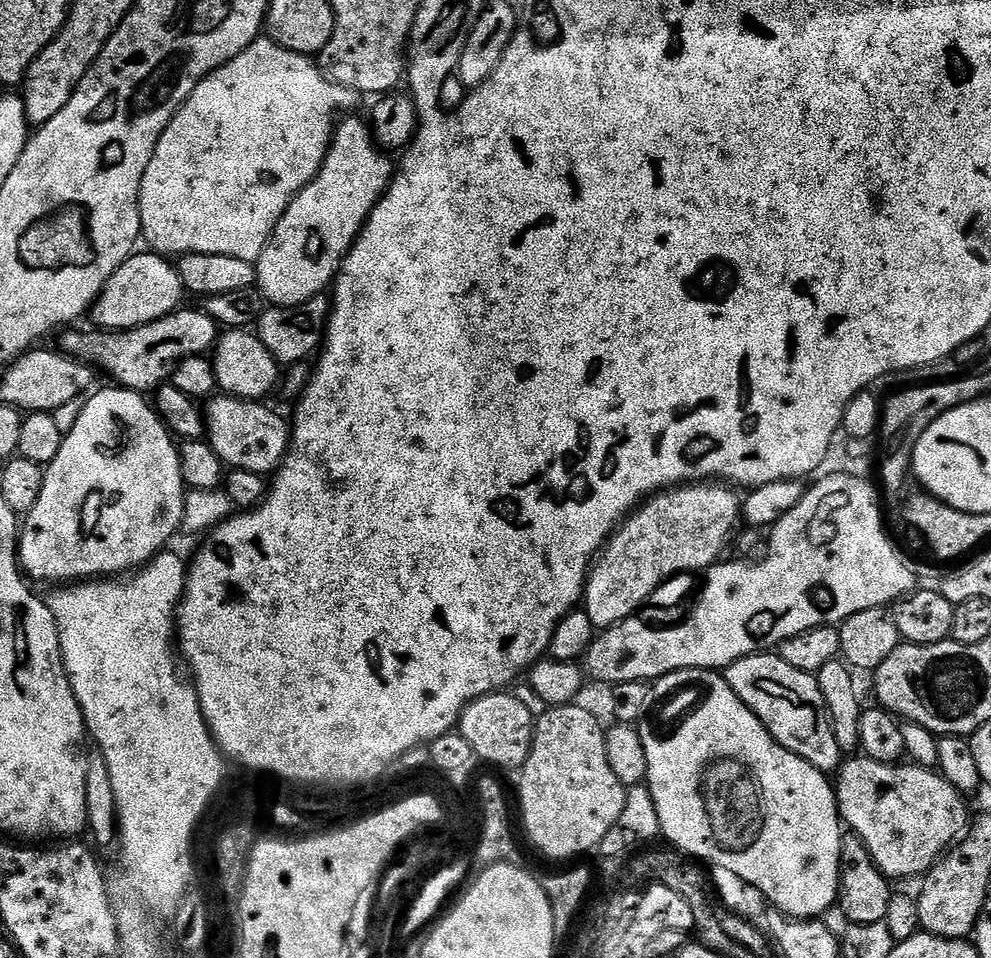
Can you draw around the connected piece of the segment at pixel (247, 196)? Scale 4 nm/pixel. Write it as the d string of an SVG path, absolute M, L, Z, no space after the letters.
M267 38L256 39L246 50L242 50L242 54L238 54L238 58L226 62L206 79L198 82L190 98L186 98L184 105L177 110L174 118L166 126L166 130L158 138L158 146L154 146L154 158L150 158L150 166L146 166L146 174L142 174L140 187L140 231L143 243L152 252L161 253L168 258L179 258L193 252L194 254L226 254L230 258L242 258L253 262L259 260L292 199L315 178L320 167L324 165L328 147L332 145L332 133L338 123L336 112L351 113L355 109L352 107L355 106L356 100L358 93L329 80L324 74L324 69L313 57L299 56L296 52L286 50Z

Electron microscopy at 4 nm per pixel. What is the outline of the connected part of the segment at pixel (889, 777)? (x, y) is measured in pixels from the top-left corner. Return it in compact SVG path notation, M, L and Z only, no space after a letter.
M860 754L845 759L840 765L834 787L841 821L863 842L880 871L893 881L904 880L907 876L923 877L961 839L962 833L970 824L970 815L968 816L962 793L954 790L954 786L950 786L950 782L946 782L939 771L921 768L911 762L883 764Z

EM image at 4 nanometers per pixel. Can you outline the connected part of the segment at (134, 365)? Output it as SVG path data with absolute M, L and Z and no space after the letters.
M181 307L166 317L158 318L157 321L152 321L149 324L128 331L91 330L92 332L72 332L76 330L68 330L59 337L61 340L58 348L64 355L71 356L73 360L83 360L85 364L93 365L99 371L101 368L112 379L109 381L113 385L128 388L131 392L148 394L159 388L161 384L171 381L172 373L186 358L211 353L216 347L218 339L218 326L216 323L210 319L207 312L203 310L195 312L194 309L188 307Z

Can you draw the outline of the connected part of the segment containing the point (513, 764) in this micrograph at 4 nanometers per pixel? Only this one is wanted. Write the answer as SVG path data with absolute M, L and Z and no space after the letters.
M501 690L493 692L491 696L473 700L460 716L458 731L466 738L466 742L470 742L470 746L474 746L481 761L489 760L492 764L501 764L504 768L516 770L532 755L534 718L526 710L519 695L507 696L508 694Z

